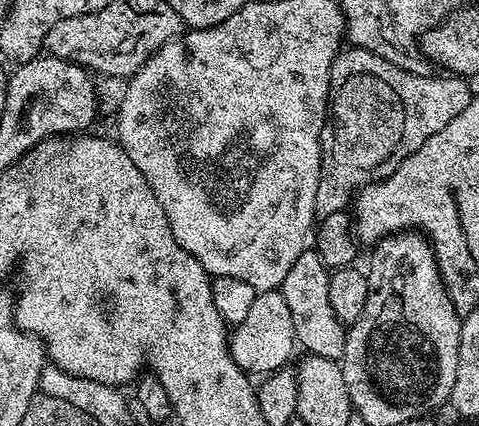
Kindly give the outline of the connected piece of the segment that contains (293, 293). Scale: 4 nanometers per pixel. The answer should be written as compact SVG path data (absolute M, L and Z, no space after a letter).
M305 250L289 266L289 274L285 274L285 282L281 286L285 306L289 306L289 318L293 318L293 330L300 349L304 353L321 358L342 361L347 328L333 312L329 302L329 269L323 265L319 255L313 250Z

